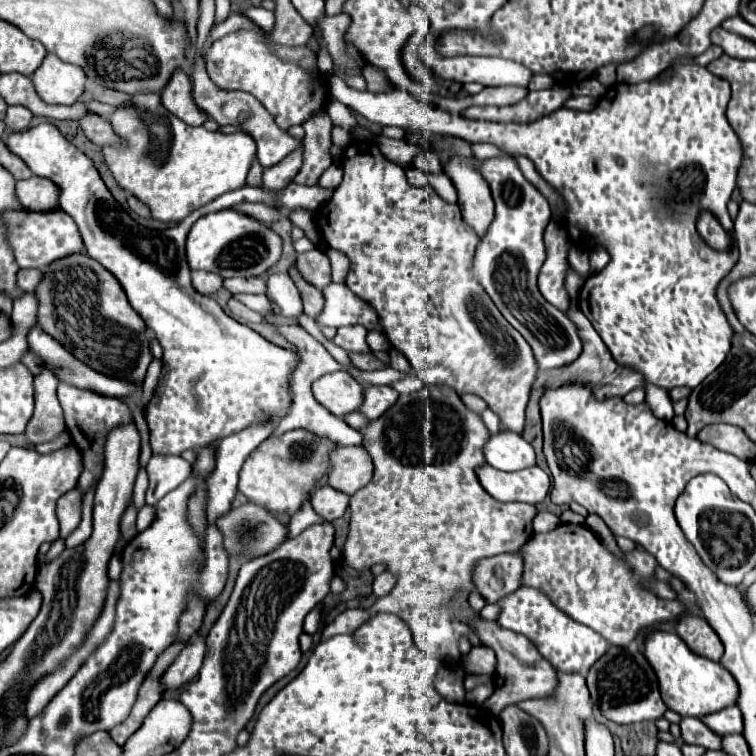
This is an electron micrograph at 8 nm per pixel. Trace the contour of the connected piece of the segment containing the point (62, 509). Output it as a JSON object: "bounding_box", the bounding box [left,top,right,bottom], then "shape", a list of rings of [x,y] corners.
{"bounding_box":[57,489,83,539],"shape":[[[71,489],[57,503],[57,517],[61,523],[61,537],[63,539],[67,539],[67,535],[81,521],[81,501],[83,501],[83,493],[79,493],[79,489]]]}

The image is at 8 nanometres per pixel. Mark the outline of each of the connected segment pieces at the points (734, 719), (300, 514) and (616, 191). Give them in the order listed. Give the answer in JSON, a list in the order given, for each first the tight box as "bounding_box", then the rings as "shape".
[{"bounding_box":[701,705,743,735],"shape":[[[731,705],[717,713],[705,715],[705,717],[701,717],[701,721],[717,735],[729,735],[729,733],[743,731],[743,717],[741,717],[741,711],[737,705]]]},{"bounding_box":[287,496,325,539],"shape":[[[309,496],[300,510],[291,516],[290,521],[287,524],[289,529],[288,539],[298,536],[302,531],[313,524],[324,522],[325,520],[319,517],[313,510]]]},{"bounding_box":[331,57,743,391],"shape":[[[683,57],[683,61],[675,61],[675,65],[671,65],[669,77],[636,85],[609,87],[607,95],[601,97],[591,111],[561,107],[531,123],[471,121],[457,113],[435,109],[407,91],[393,89],[385,93],[371,93],[351,89],[337,75],[331,77],[331,95],[371,123],[403,129],[429,129],[469,143],[493,143],[513,157],[529,157],[537,173],[563,199],[562,227],[572,238],[570,241],[586,251],[603,247],[611,257],[603,271],[585,279],[579,293],[579,307],[591,325],[595,325],[595,331],[603,337],[603,343],[615,361],[643,373],[649,383],[667,391],[673,387],[693,389],[723,363],[727,351],[731,349],[733,329],[715,299],[715,289],[737,263],[739,253],[735,247],[727,251],[709,247],[699,235],[696,222],[701,211],[709,211],[727,232],[733,232],[734,228],[727,205],[733,189],[737,187],[743,147],[725,117],[731,98],[729,81],[713,75],[709,69],[701,69],[693,57]]]}]

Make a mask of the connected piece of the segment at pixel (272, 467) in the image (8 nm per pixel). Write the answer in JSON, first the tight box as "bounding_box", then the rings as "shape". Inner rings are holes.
{"bounding_box":[239,429,335,515],"shape":[[[295,429],[281,433],[279,437],[269,437],[243,463],[243,469],[239,473],[239,491],[249,501],[255,501],[269,511],[287,511],[289,515],[293,515],[305,501],[307,493],[313,491],[315,483],[325,473],[329,473],[329,451],[333,447],[335,445],[331,441],[321,439],[305,429]]]}

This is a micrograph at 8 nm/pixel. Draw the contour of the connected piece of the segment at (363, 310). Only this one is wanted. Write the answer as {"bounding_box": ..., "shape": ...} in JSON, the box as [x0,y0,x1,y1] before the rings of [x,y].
{"bounding_box":[315,285,379,331],"shape":[[[327,285],[321,291],[325,297],[325,307],[315,319],[319,325],[327,327],[345,327],[345,325],[363,325],[369,331],[379,331],[375,311],[363,299],[355,297],[347,285]]]}

